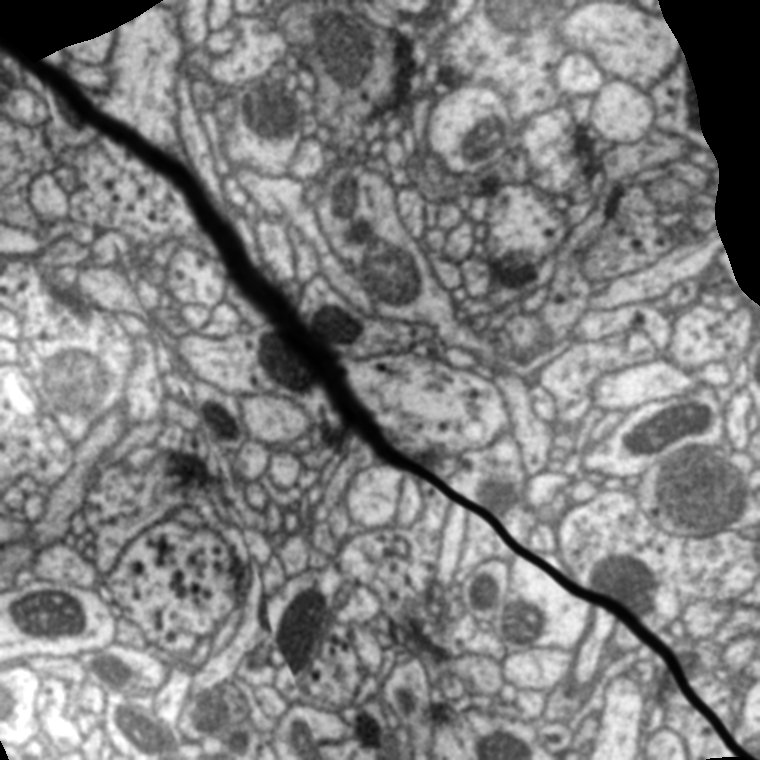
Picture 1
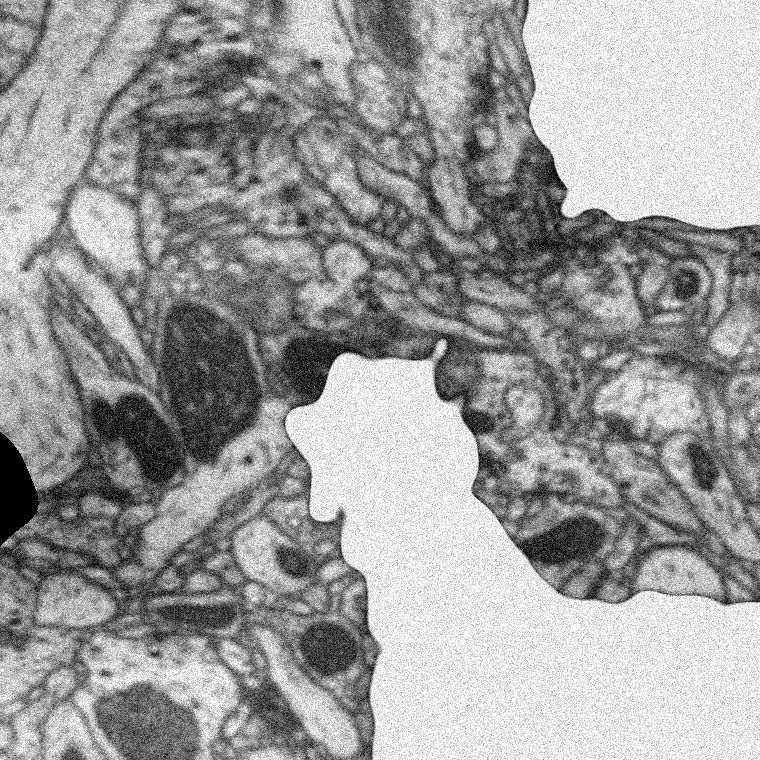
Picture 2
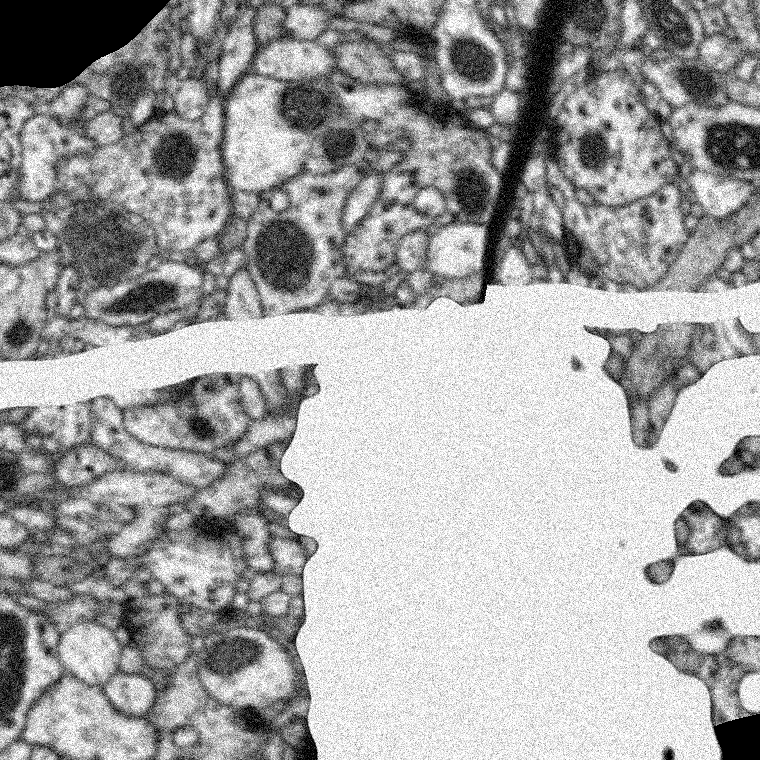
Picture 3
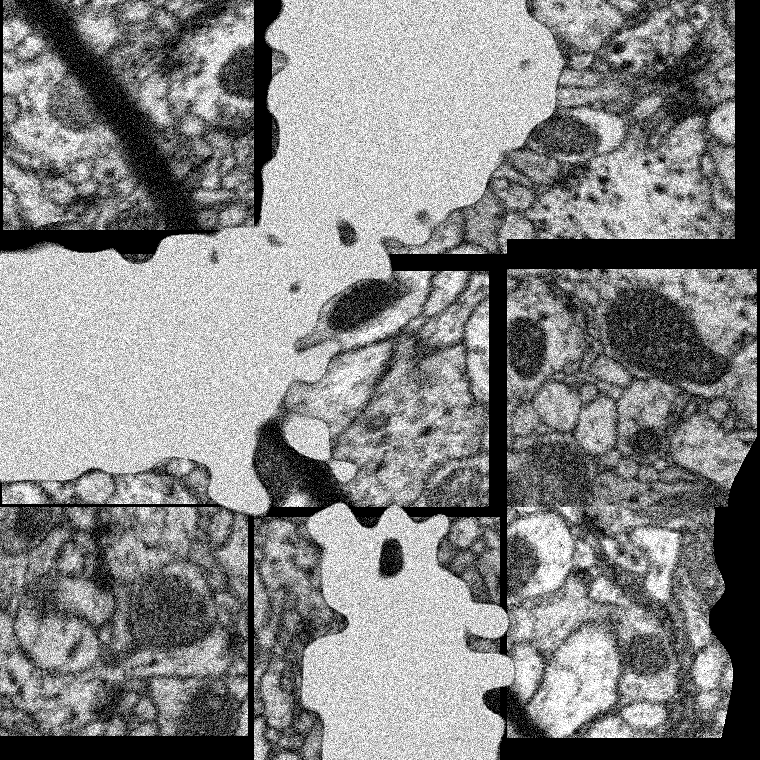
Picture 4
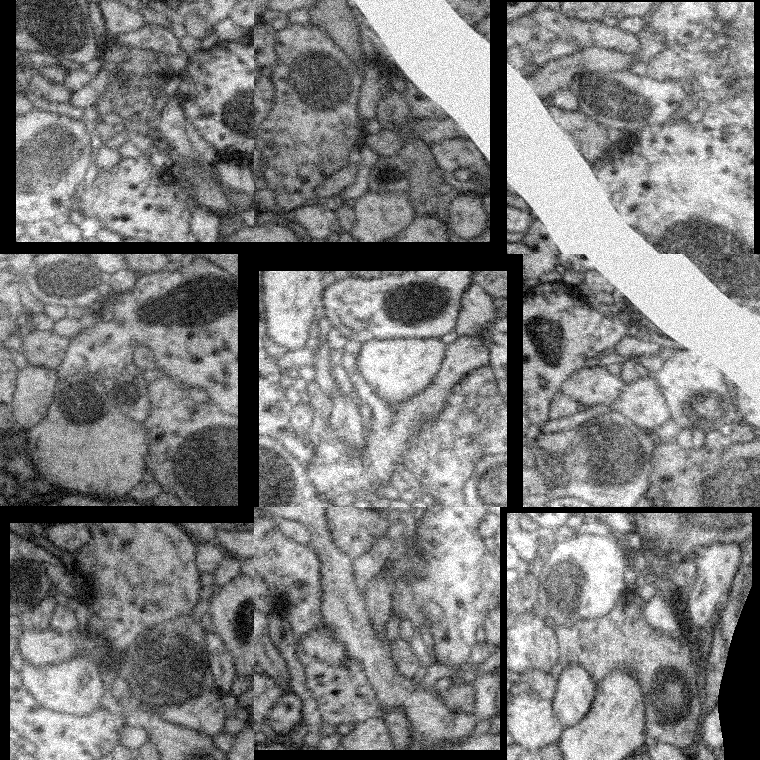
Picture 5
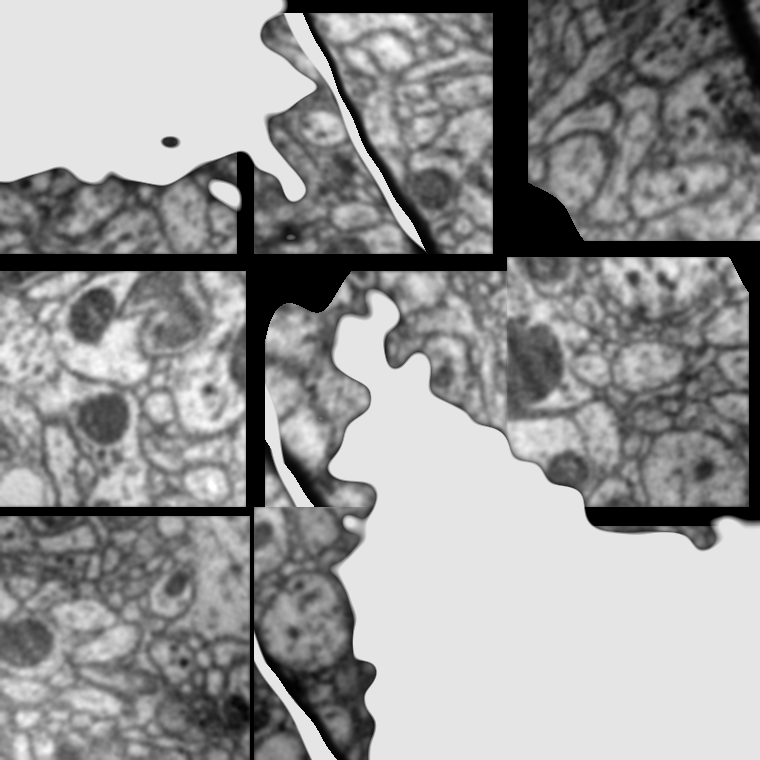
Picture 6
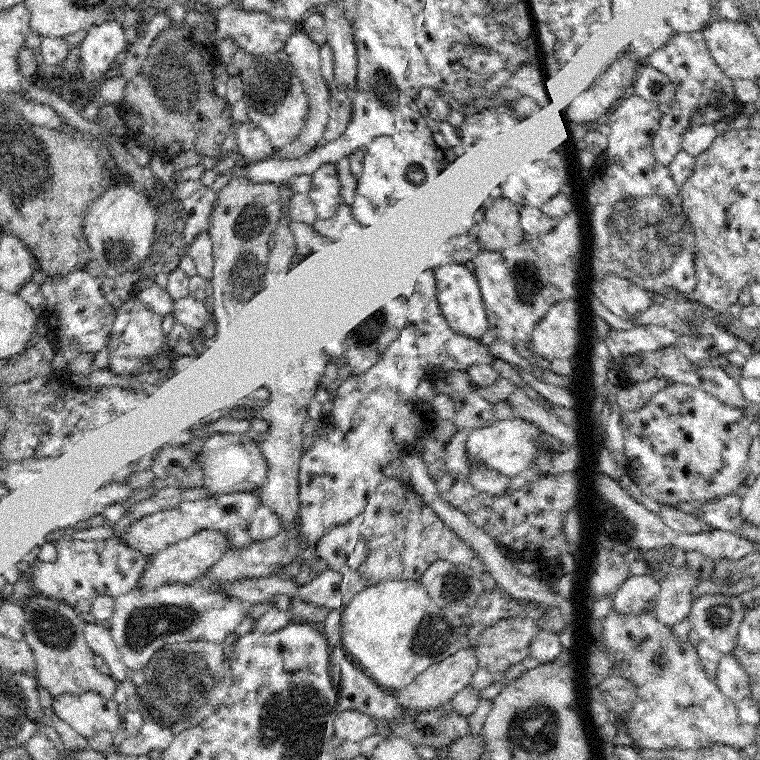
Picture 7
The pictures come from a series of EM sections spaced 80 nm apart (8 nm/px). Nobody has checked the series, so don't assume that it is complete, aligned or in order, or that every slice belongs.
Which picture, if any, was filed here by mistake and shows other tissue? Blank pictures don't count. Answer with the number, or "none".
2

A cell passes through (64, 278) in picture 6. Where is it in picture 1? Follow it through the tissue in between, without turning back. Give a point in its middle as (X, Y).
(737, 425)

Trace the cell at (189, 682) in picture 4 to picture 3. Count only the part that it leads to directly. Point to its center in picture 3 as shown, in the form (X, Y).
(13, 295)

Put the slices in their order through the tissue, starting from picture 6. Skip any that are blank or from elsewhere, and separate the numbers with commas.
6, 7, 1, 3, 5, 4

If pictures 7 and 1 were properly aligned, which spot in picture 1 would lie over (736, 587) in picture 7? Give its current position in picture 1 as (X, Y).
(216, 725)

